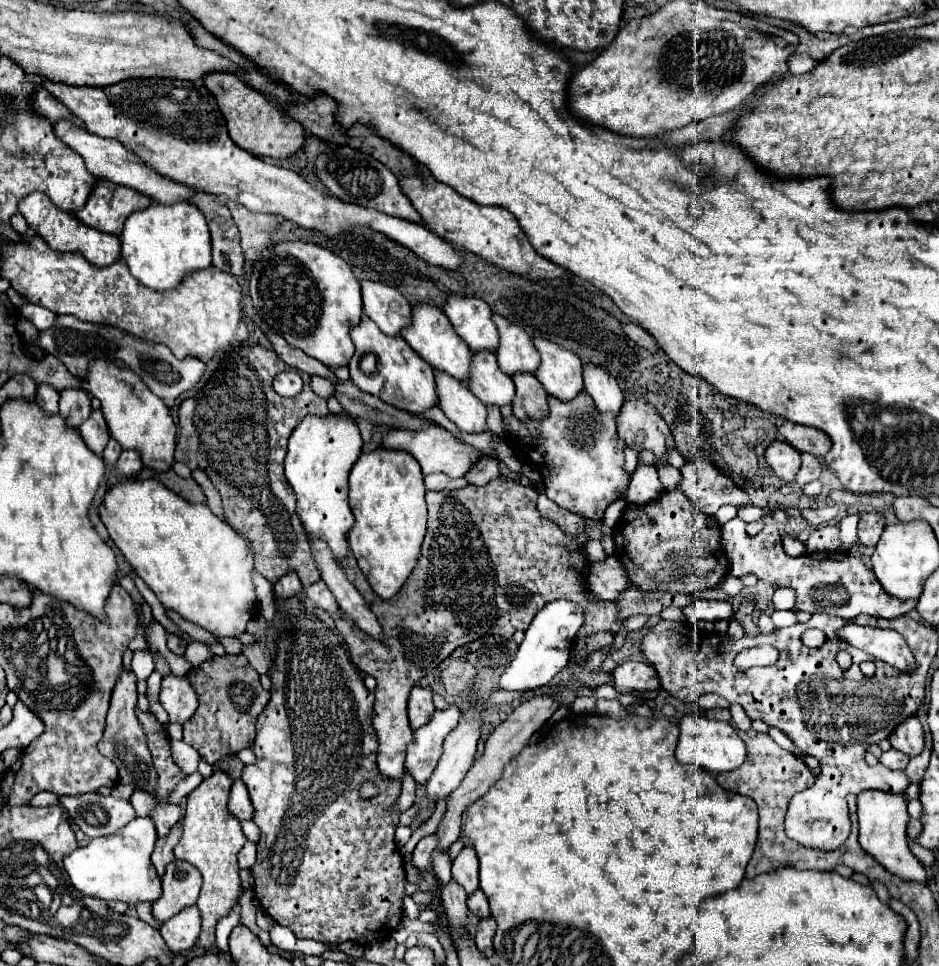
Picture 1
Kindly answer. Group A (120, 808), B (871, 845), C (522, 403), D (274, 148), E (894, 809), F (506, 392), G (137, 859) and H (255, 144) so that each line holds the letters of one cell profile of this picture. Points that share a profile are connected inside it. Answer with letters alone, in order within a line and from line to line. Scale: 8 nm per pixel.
A
B E
C
D H
F
G

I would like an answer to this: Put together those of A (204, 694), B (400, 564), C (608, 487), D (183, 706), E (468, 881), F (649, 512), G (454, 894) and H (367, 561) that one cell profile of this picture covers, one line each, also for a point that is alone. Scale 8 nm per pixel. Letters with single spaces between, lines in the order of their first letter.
A
B H
C
D
E
F
G

